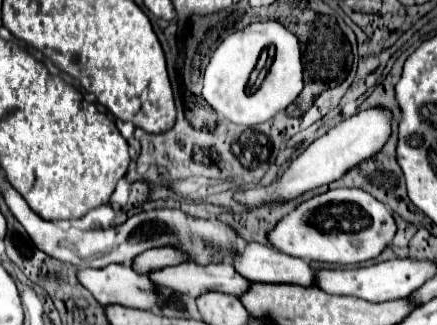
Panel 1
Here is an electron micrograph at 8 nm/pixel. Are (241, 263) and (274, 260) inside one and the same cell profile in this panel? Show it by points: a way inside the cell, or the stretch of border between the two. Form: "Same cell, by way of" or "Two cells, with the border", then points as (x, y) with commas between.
Same cell, by way of (268, 258)

